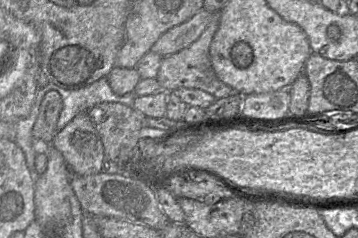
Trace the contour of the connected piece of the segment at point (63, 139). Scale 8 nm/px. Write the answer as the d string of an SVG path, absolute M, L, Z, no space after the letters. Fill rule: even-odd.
M87 112L79 113L57 131L51 145L62 154L69 169L75 175L89 176L105 170L103 143Z

